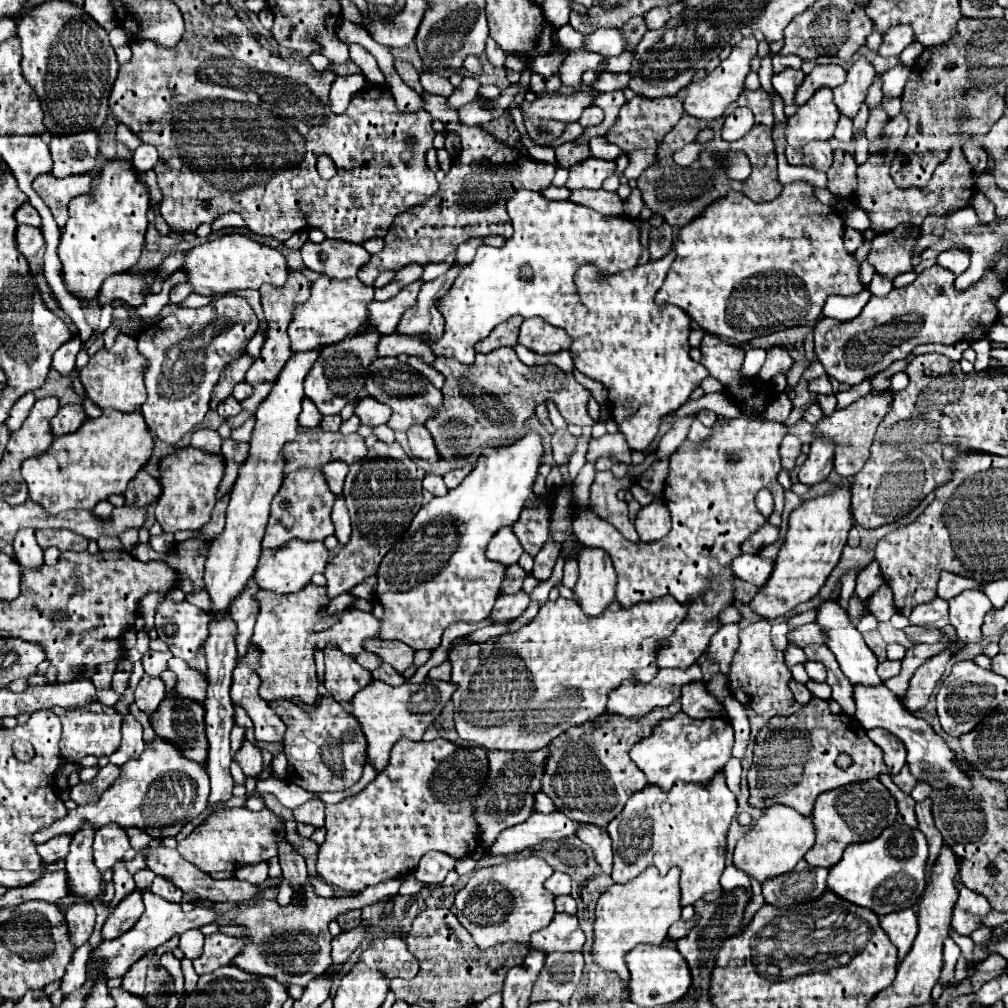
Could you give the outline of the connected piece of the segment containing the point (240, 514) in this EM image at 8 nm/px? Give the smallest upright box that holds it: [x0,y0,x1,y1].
[204,350,320,620]

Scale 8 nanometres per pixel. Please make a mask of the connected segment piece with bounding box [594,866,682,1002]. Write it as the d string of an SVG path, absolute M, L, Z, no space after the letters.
M652 866L646 868L640 876L626 884L612 884L598 900L596 906L596 924L594 924L594 960L598 966L616 972L624 984L622 1002L626 1002L626 984L630 974L626 970L624 956L638 944L662 944L668 928L680 920L682 902L680 902L680 870L670 868L666 876Z

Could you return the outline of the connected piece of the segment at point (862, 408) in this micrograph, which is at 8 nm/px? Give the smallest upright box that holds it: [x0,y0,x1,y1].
[814,392,894,478]

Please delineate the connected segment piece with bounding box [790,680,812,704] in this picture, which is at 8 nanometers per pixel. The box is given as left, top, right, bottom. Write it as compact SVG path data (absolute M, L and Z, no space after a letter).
M794 680L790 682L790 690L794 692L798 704L806 704L806 702L810 702L810 698L812 698L812 694L808 692L808 688L802 686L802 684L798 684L798 682L794 682Z

